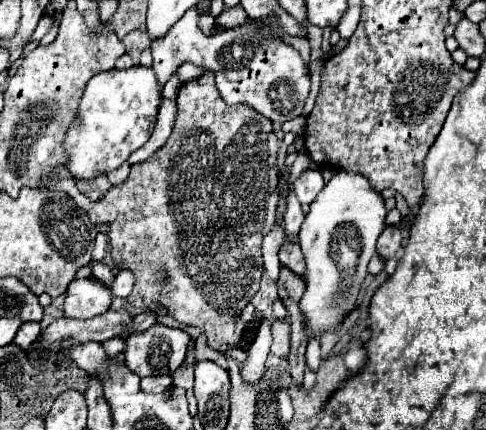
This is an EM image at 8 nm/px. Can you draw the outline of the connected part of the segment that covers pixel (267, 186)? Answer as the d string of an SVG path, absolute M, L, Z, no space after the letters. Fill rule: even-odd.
M205 71L201 77L193 79L193 81L187 81L179 87L179 93L177 93L177 103L179 103L179 111L177 111L177 117L175 117L175 127L173 127L173 133L171 137L167 139L167 143L153 155L149 157L147 161L139 163L139 165L131 165L131 173L129 177L121 183L121 185L113 185L101 201L91 201L89 197L85 197L77 187L75 187L75 181L71 179L69 171L65 167L57 167L57 175L51 177L47 175L47 183L43 183L45 189L57 189L57 191L65 191L75 203L77 207L81 207L83 211L87 211L89 219L93 223L109 223L111 225L111 231L107 233L109 235L109 241L111 241L111 255L113 255L113 261L119 269L131 269L135 273L135 287L131 291L131 295L127 297L127 301L135 307L141 307L141 309L159 309L163 307L173 319L177 319L179 323L183 325L195 325L195 327L201 327L203 333L207 335L207 341L213 349L221 351L223 345L229 345L229 347L235 347L241 339L241 333L243 333L243 325L235 325L237 323L237 317L241 313L241 309L249 303L249 299L257 293L259 289L259 281L261 281L261 275L263 275L263 257L261 257L261 241L263 237L267 235L267 231L271 231L271 227L275 225L275 209L277 209L277 203L279 203L279 169L277 169L277 149L279 149L279 141L273 133L273 127L271 127L271 121L269 119L263 119L263 115L259 115L257 111L251 111L251 107L247 107L245 103L237 103L237 105L227 105L223 103L219 91L215 89L215 83L213 83L213 75L211 71ZM163 275L169 275L167 281L161 281Z

